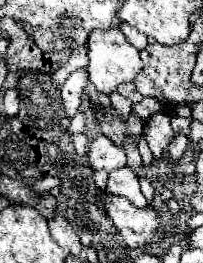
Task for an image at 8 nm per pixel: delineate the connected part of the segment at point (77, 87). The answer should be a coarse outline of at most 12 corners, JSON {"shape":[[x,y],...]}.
{"shape":[[72,72],[60,88],[68,118],[78,112],[88,72]]}

